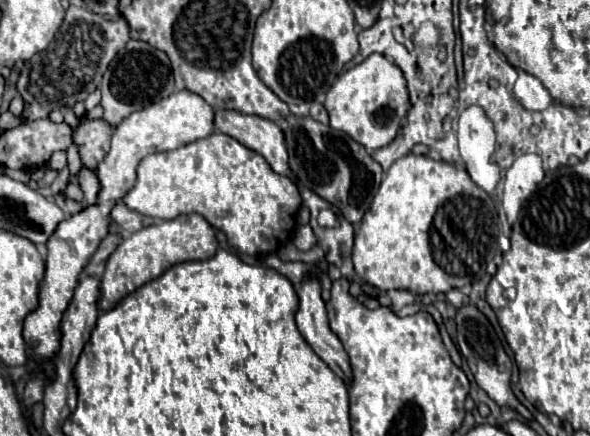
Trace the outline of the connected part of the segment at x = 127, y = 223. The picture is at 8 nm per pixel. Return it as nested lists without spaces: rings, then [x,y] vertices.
[[[117,203],[117,205],[113,207],[113,211],[111,211],[111,217],[113,217],[115,223],[119,223],[123,229],[127,229],[127,231],[131,231],[131,233],[139,231],[145,223],[147,223],[147,225],[151,223],[149,217],[145,219],[145,215],[129,209],[125,203]]]

